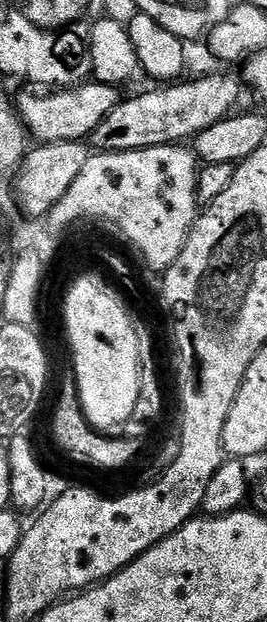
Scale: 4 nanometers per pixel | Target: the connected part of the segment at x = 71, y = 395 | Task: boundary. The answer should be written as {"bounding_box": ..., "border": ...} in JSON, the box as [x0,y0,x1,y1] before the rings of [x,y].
{"bounding_box":[49,376,137,470],"border":[[[68,376],[69,378],[65,378],[61,382],[61,391],[57,394],[57,403],[53,406],[53,423],[50,424],[49,430],[53,433],[53,442],[55,445],[58,446],[59,449],[62,450],[63,453],[66,454],[67,457],[70,458],[71,461],[74,462],[77,466],[86,466],[89,470],[125,470],[128,468],[129,465],[132,464],[133,461],[137,458],[137,446],[135,443],[132,442],[129,438],[113,438],[117,436],[110,436],[108,433],[102,432],[97,429],[97,427],[90,424],[87,420],[87,416],[83,412],[83,404],[81,403],[81,397],[79,396],[79,392],[77,391],[77,380],[76,377]]]}

